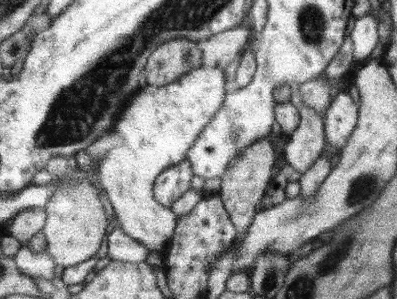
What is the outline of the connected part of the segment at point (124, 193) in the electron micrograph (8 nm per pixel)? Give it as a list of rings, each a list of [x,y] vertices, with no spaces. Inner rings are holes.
[[[202,65],[184,74],[178,82],[162,87],[147,84],[144,88],[139,88],[139,91],[132,94],[132,98],[126,102],[118,121],[113,126],[111,132],[117,132],[122,142],[98,159],[100,182],[106,193],[106,199],[110,201],[117,216],[116,225],[120,225],[130,237],[143,243],[151,252],[166,253],[173,241],[179,218],[172,208],[158,203],[155,198],[154,186],[157,177],[168,167],[176,166],[177,163],[188,159],[190,148],[224,105],[228,92],[222,68],[205,68]]]

